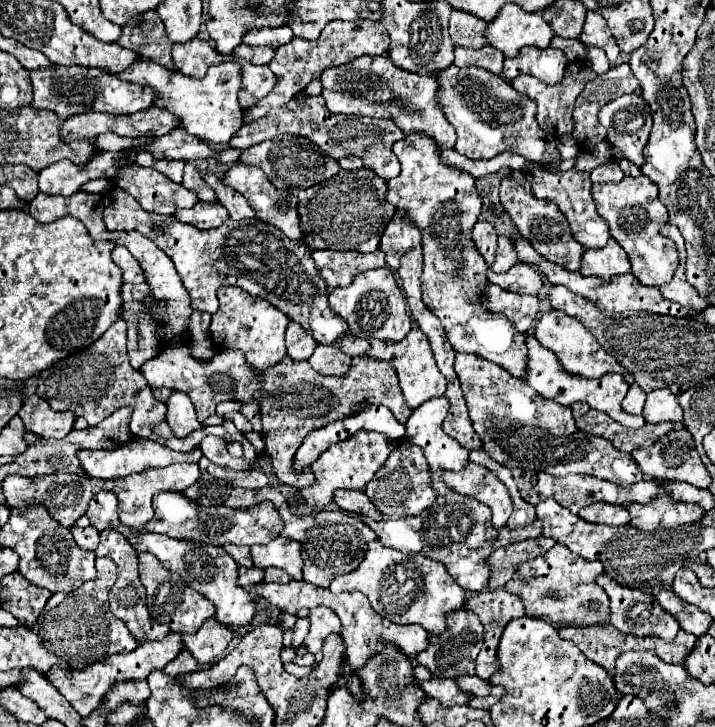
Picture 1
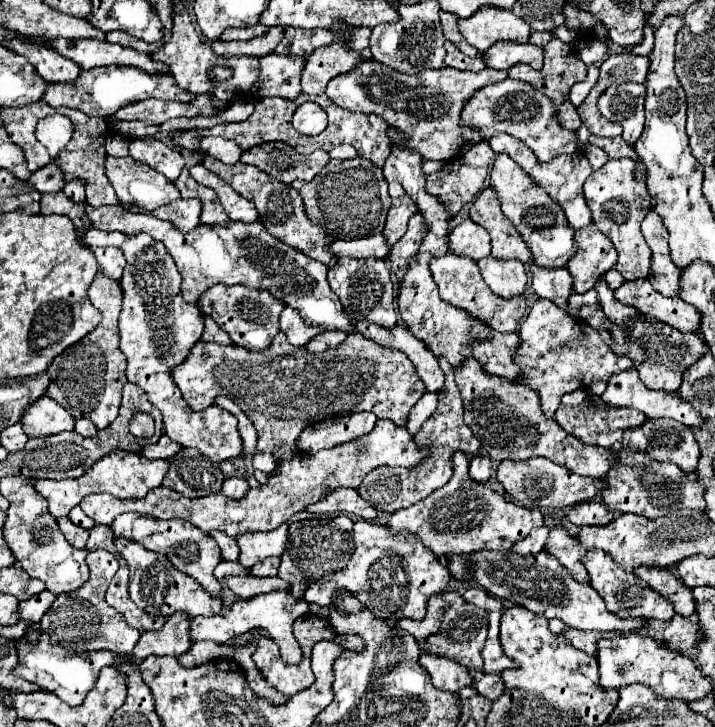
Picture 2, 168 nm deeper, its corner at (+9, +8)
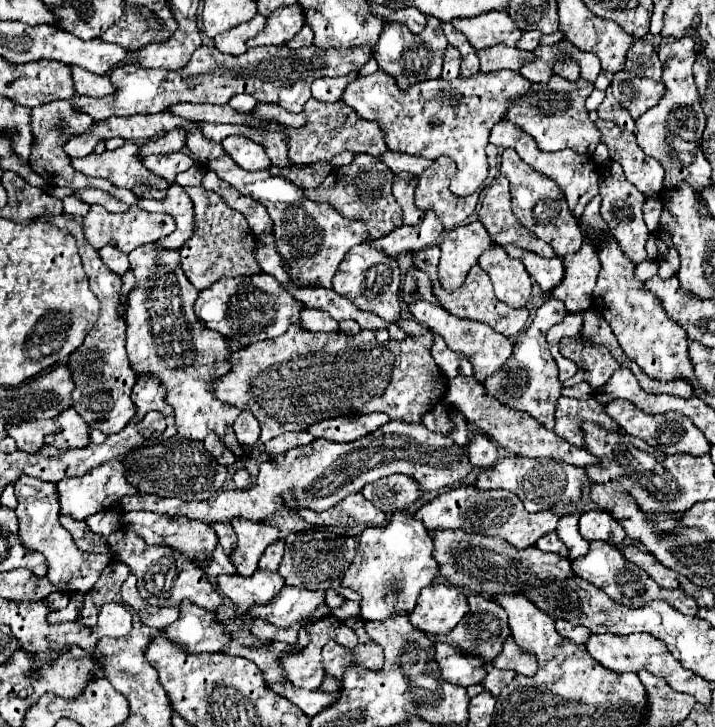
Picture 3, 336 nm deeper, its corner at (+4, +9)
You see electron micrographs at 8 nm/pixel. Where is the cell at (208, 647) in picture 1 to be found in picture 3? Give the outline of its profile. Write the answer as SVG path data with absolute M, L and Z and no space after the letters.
M285 586L269 604L255 604L247 614L249 622L265 620L277 628L289 628L305 616L311 616L315 612L315 606L321 606L323 602L325 594L321 590Z

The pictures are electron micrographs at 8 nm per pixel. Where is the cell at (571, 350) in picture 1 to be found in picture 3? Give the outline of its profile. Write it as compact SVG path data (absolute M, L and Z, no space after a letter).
M545 300L543 306L539 306L535 310L535 318L529 324L529 328L525 328L519 336L517 342L513 346L513 356L505 362L503 370L495 372L491 378L485 380L485 388L491 396L495 396L499 402L515 408L515 410L523 410L529 412L537 422L541 422L547 430L553 430L555 426L555 402L561 396L561 388L563 384L559 382L559 370L557 370L557 362L553 360L551 352L549 352L549 344L547 344L547 332L551 326L559 324L565 318L565 306L559 300Z

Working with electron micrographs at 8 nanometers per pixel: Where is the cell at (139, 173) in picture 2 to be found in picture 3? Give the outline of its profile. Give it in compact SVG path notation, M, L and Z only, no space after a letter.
M125 142L125 146L117 150L105 150L103 154L89 154L83 158L75 158L73 168L95 178L105 178L117 188L135 190L143 184L155 186L157 190L167 190L167 182L163 178L155 178L151 170L141 164L139 146L133 142Z

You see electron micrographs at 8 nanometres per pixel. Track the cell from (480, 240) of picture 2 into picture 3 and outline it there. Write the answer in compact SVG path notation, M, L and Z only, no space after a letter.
M475 220L471 224L459 226L451 232L443 234L441 242L441 264L439 264L439 280L443 288L459 288L471 266L477 264L477 258L491 248L493 242L485 230L485 226Z

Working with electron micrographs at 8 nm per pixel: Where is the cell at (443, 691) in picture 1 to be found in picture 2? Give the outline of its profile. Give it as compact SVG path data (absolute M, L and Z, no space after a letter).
M422 653L420 655L420 665L430 673L432 685L442 691L460 691L466 685L472 685L474 679L466 667L460 663L432 655L432 653Z

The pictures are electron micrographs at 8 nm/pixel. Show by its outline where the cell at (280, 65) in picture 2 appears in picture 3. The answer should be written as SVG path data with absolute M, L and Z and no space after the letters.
M199 46L191 62L181 72L171 70L147 70L139 64L123 64L111 70L109 80L115 86L115 94L107 98L87 98L75 94L69 102L87 112L93 120L109 116L131 116L131 114L155 114L167 110L177 102L193 104L227 104L233 94L245 92L255 96L259 102L275 102L289 112L301 112L305 102L311 98L311 82L321 76L345 76L361 68L371 52L367 48L349 50L321 50L317 46L291 50L287 46L261 46L251 48L241 56L219 52L215 46Z

